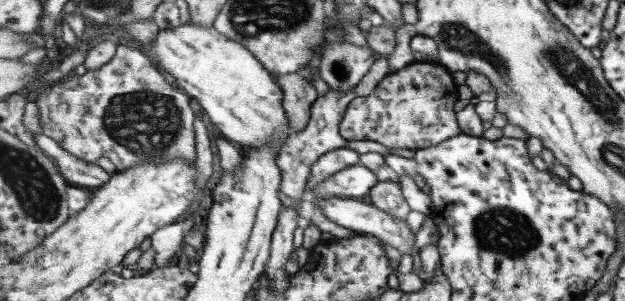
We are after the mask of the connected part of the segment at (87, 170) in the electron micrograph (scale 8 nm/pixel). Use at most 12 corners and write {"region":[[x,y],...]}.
{"region":[[35,135],[35,145],[56,161],[67,181],[89,190],[112,174]]}

